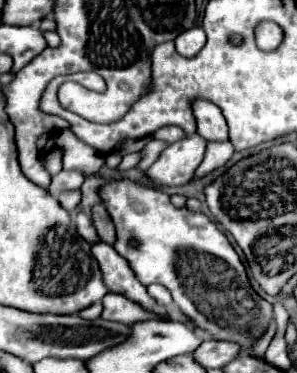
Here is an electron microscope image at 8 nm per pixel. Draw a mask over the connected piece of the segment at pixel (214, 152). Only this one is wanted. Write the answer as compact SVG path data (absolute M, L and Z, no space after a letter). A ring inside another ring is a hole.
M223 140L223 142L207 142L205 158L203 158L201 166L197 168L195 178L203 178L209 172L213 172L215 168L227 164L227 160L231 158L231 154L233 154L233 144L229 140Z

